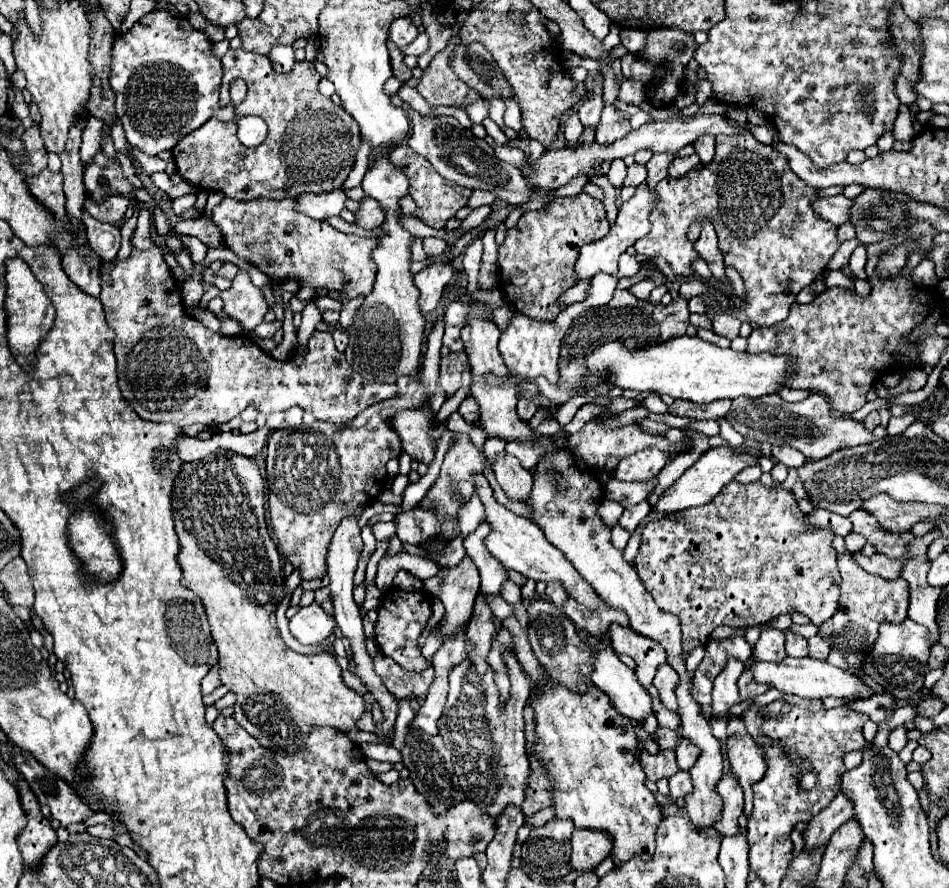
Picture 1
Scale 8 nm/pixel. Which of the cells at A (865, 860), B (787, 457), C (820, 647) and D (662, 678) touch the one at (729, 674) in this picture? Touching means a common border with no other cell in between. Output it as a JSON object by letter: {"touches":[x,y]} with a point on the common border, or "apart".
{"A":"apart","B":"apart","C":"apart","D":"apart"}

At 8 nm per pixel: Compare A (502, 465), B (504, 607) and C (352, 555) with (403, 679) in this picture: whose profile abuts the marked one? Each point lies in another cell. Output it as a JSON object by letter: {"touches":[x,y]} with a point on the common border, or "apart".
{"A":"apart","B":"apart","C":{"touches":[382,681]}}

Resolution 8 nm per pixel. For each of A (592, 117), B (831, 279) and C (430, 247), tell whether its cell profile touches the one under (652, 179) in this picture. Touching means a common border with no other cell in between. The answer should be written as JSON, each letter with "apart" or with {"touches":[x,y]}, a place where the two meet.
{"A":"apart","B":"apart","C":"apart"}

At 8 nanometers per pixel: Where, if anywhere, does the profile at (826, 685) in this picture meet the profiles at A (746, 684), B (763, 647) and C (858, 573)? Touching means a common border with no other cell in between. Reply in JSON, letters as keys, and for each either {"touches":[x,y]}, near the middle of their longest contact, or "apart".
{"A":{"touches":[755,679]},"B":{"touches":[770,661]},"C":{"touches":[844,668]}}

